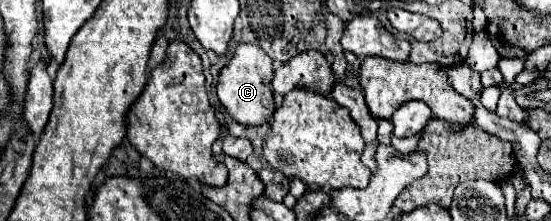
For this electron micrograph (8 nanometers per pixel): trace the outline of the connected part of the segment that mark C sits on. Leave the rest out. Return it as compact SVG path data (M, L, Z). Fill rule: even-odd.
M240 44L236 48L230 64L220 72L220 80L216 86L216 94L220 98L220 104L242 126L266 124L268 118L276 110L274 92L270 88L272 76L274 76L272 60L266 56L266 52L262 48L256 48L254 44Z

